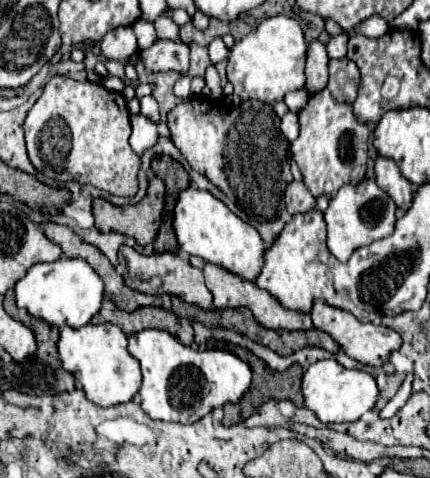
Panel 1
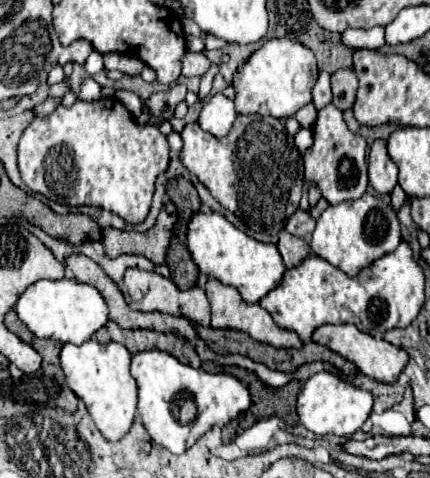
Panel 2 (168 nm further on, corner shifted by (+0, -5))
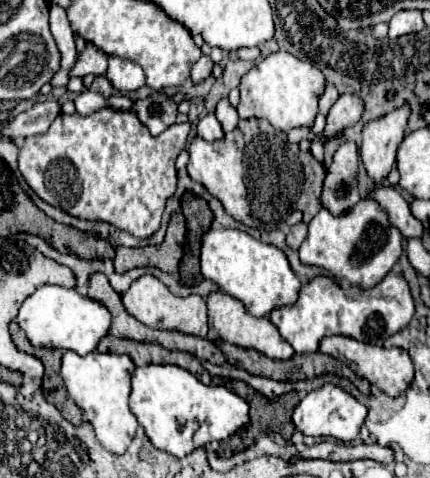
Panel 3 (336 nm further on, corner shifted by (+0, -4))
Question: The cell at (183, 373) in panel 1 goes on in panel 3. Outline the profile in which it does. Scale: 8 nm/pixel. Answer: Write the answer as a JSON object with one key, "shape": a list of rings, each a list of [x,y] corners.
{"shape":[[[176,364],[136,366],[132,374],[130,408],[144,426],[150,442],[176,458],[184,458],[192,450],[232,436],[250,422],[248,402],[226,386],[206,386],[192,372]]]}

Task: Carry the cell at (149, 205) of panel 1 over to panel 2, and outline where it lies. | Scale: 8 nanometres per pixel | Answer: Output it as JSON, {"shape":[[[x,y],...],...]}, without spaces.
{"shape":[[[168,203],[160,215],[156,225],[148,233],[134,233],[134,231],[118,231],[118,229],[104,229],[104,251],[108,257],[118,257],[122,253],[130,255],[144,255],[152,263],[162,265],[166,259],[166,251],[172,237],[172,227],[176,223],[176,207]]]}

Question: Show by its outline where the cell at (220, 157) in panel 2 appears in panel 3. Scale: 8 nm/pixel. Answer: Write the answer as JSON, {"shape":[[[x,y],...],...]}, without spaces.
{"shape":[[[240,120],[238,128],[230,134],[226,134],[220,140],[206,142],[200,136],[194,136],[188,146],[190,162],[188,162],[188,174],[192,180],[206,186],[206,190],[218,198],[224,206],[224,210],[236,218],[238,222],[250,226],[250,228],[262,228],[262,230],[274,230],[284,228],[286,218],[294,210],[304,212],[304,222],[308,224],[320,210],[320,192],[322,192],[322,180],[324,180],[324,166],[312,158],[310,152],[302,152],[298,144],[288,142],[286,132],[272,128],[266,120]]]}

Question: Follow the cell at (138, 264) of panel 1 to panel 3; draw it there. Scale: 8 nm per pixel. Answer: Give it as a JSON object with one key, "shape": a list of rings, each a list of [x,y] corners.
{"shape":[[[140,276],[130,284],[130,288],[122,294],[122,302],[126,310],[138,318],[142,324],[160,328],[160,330],[180,330],[184,334],[196,334],[196,336],[206,336],[208,334],[208,322],[206,322],[206,302],[198,294],[190,296],[174,296],[158,278],[154,276]]]}

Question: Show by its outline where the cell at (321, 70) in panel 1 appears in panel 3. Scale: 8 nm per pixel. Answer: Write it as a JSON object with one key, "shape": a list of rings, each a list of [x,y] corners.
{"shape":[[[326,84],[326,90],[322,92],[322,96],[320,96],[320,114],[328,114],[328,110],[330,110],[330,106],[338,100],[338,90],[332,86],[332,84]]]}

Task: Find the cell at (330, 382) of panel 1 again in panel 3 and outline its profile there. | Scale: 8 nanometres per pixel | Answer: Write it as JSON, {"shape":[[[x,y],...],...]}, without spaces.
{"shape":[[[324,384],[312,392],[308,392],[300,404],[294,408],[292,420],[296,430],[306,436],[334,436],[342,442],[352,442],[360,434],[360,426],[364,424],[368,408],[360,404],[350,392],[336,384]]]}

